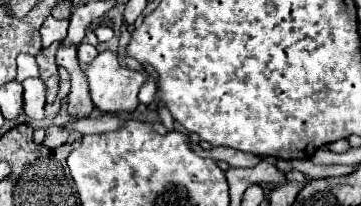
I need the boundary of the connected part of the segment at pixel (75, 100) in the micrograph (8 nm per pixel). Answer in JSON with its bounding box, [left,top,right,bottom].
[67,77,93,117]

